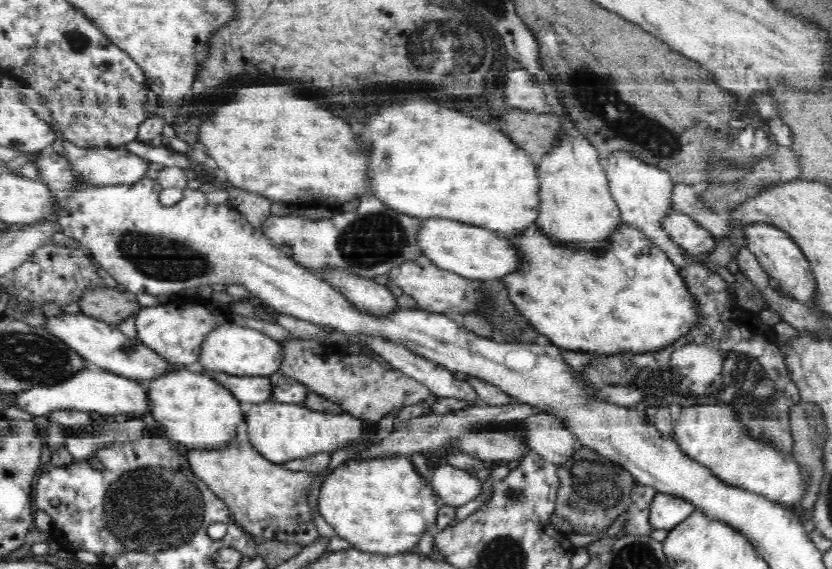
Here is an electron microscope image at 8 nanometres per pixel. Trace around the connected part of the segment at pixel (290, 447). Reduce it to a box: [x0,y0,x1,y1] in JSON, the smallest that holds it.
[243,400,363,465]

